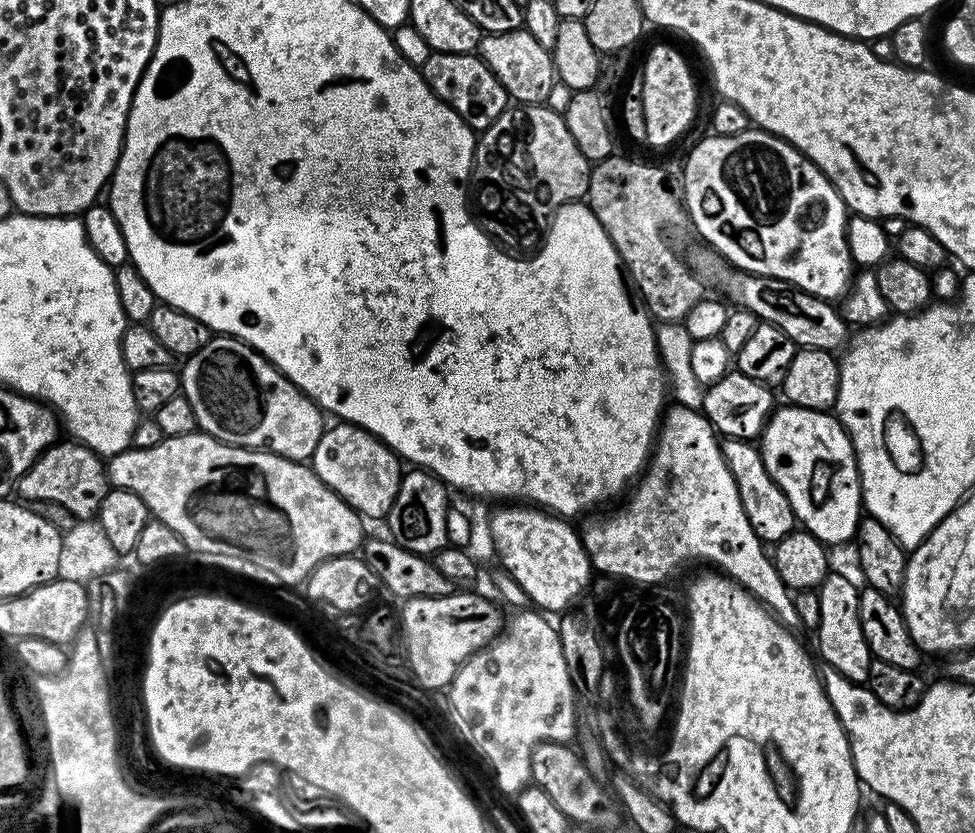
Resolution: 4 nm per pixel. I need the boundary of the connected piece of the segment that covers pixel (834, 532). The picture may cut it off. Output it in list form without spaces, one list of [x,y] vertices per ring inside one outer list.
[[[786,406],[781,412],[778,410],[771,413],[770,419],[765,423],[762,431],[762,455],[764,458],[764,468],[770,475],[775,484],[779,484],[780,491],[788,497],[788,505],[796,515],[797,521],[802,525],[803,531],[811,532],[817,540],[821,542],[851,541],[854,535],[854,526],[862,519],[862,489],[860,486],[860,469],[854,466],[854,449],[852,447],[852,437],[847,435],[844,425],[840,423],[835,415],[827,416],[824,410],[805,410],[802,407]]]

